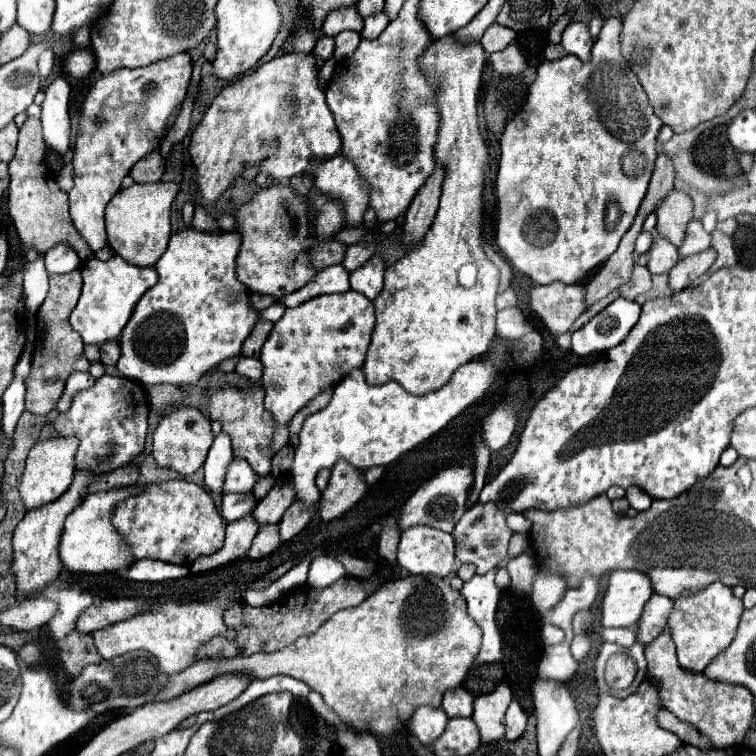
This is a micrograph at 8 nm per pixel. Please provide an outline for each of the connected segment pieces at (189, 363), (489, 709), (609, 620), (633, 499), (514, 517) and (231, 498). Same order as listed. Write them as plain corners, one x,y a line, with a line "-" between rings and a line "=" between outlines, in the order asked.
185,228
175,232
165,254
157,260
159,282
149,288
137,302
127,326
121,332
121,358
117,370
121,376
147,384
175,384
185,386
197,382
205,372
215,368
221,360
239,356
241,344
257,322
259,312
249,306
249,290
235,278
235,256
239,252
239,232
201,232
=
499,682
493,692
475,696
471,718
477,724
483,742
495,742
505,736
505,710
511,700
513,694
507,682
=
615,570
609,574
609,584
601,602
603,626
633,626
649,596
653,594
651,582
637,570
=
633,486
633,488
627,488
627,494
625,494
625,498
629,500
629,504
631,504
631,508
635,508
635,510
647,510
649,506
651,506
651,502
653,502
653,498
649,498
649,494
645,494
641,488
637,488
637,486
=
511,512
507,516
507,524
513,532
521,532
521,534
527,534
529,528
531,528
531,522
523,514
517,514
517,512
=
223,494
221,502
221,514
227,522
243,518
251,508
255,506
255,500
245,494

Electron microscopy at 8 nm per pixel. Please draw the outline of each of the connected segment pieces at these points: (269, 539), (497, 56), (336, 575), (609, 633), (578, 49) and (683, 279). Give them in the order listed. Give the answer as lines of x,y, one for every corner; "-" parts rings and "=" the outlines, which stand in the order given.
277,524
261,526
249,548
249,558
259,560
263,556
269,556
277,548
279,548
279,526
=
515,42
501,52
489,54
489,62
491,62
493,70
499,74
519,74
527,68
527,62
=
315,556
309,564
309,576
307,586
311,588
325,588
337,582
339,578
347,576
343,564
337,558
331,556
=
605,628
603,640
629,648
635,644
635,630
633,628
=
569,22
565,32
563,32
561,44
563,44
563,48
569,54
579,56
581,60
589,60
591,46
593,46
593,38
589,34
589,26
585,22
=
709,248
701,254
695,254
695,256
681,258
669,272
669,288
673,293
677,293
693,286
695,280
709,270
709,266
715,262
715,258
717,258
717,252
713,248

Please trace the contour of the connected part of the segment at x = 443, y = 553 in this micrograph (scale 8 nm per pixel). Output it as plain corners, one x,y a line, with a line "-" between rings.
413,526
401,534
399,542
399,552
397,552
397,562
409,570
413,576
439,576
445,578
451,574
453,564
455,564
455,542
453,536
447,532
439,532
429,526

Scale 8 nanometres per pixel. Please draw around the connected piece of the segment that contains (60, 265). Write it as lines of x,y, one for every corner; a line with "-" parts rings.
67,244
53,246
47,254
43,254
43,260
45,260
45,268
47,268
49,276
67,274
67,272
71,272
71,270
81,266
79,256

